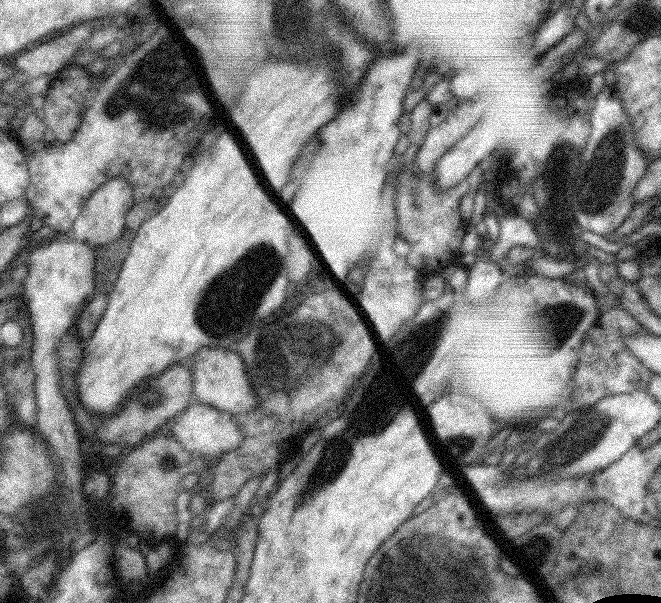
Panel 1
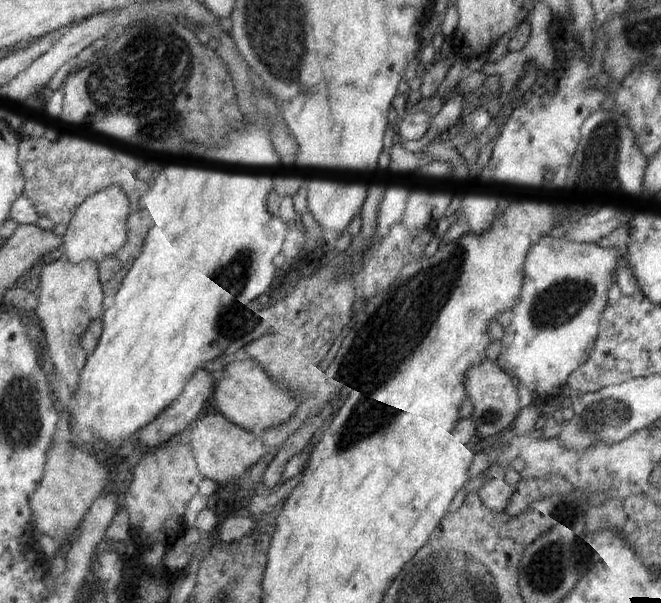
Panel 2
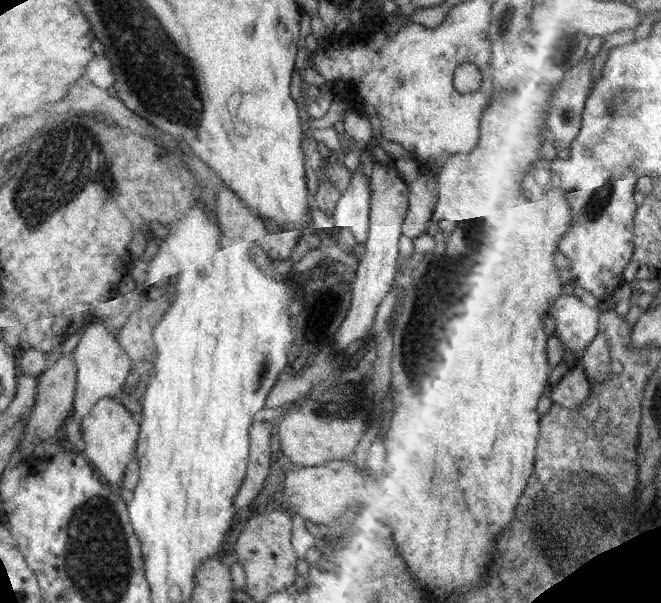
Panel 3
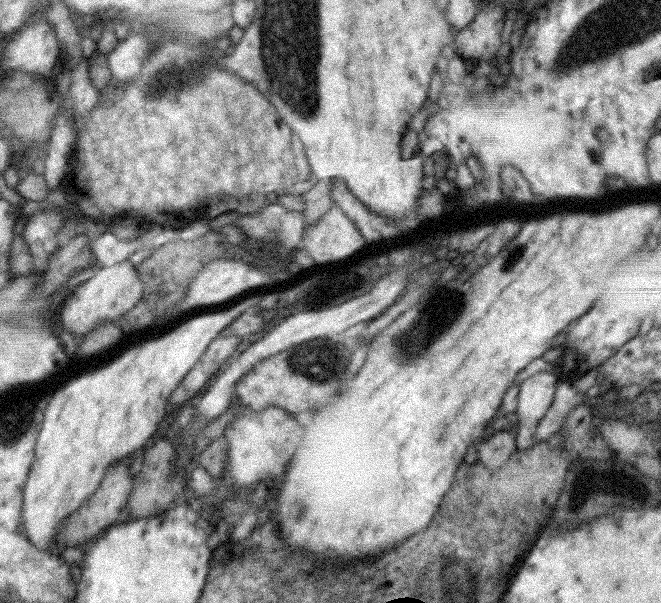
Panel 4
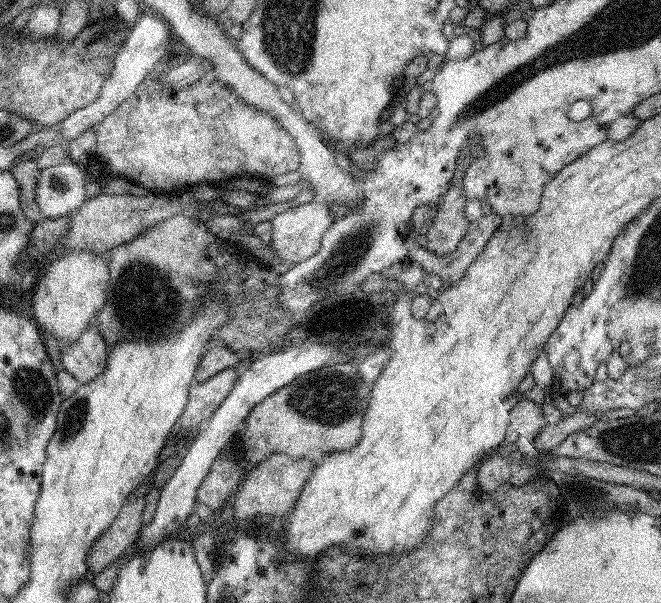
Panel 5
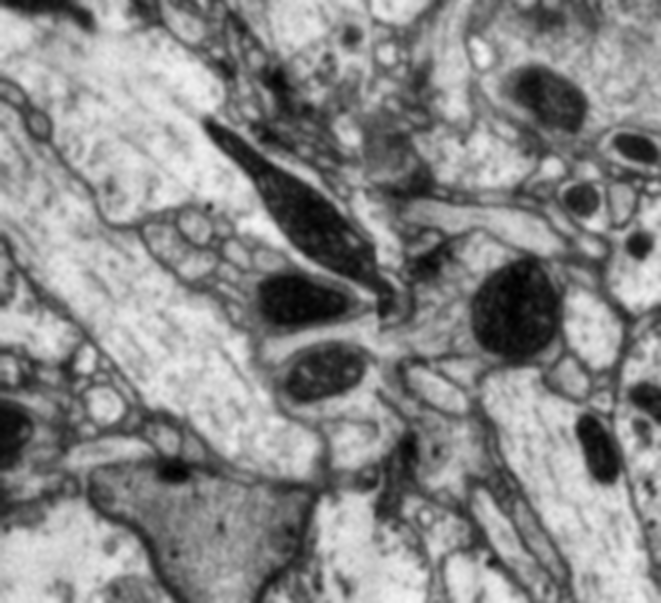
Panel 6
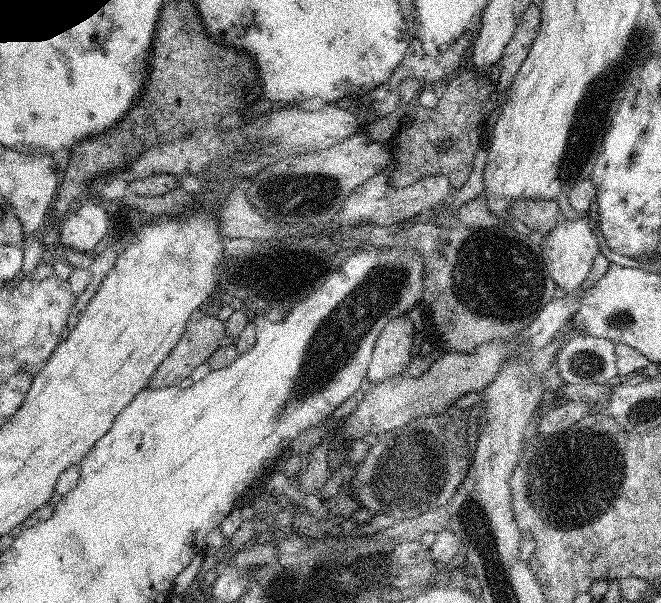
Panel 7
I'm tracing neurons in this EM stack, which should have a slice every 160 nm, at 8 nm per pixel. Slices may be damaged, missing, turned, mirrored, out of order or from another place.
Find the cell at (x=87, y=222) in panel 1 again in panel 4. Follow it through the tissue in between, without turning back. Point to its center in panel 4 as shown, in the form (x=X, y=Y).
(x=115, y=292)

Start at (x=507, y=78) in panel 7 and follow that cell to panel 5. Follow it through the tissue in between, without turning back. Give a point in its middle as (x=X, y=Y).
(x=111, y=545)

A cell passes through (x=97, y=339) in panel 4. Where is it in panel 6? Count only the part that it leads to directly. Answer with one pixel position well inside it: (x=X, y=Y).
(x=569, y=379)

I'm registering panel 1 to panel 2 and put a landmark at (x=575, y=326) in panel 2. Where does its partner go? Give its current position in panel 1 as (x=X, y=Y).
(x=574, y=344)

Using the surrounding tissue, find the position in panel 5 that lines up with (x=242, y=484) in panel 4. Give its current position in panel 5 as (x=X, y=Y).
(x=232, y=517)

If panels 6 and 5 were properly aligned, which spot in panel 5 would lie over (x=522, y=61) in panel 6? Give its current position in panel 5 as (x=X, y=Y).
(x=120, y=42)

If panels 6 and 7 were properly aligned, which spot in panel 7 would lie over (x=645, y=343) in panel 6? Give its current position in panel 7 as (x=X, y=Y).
(x=625, y=252)

